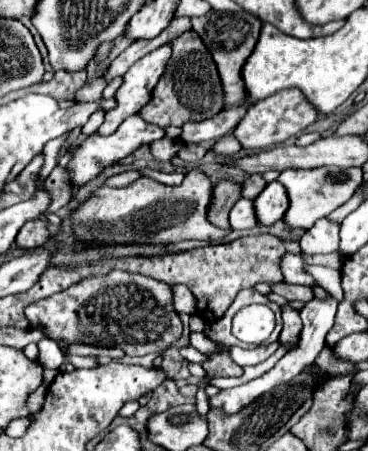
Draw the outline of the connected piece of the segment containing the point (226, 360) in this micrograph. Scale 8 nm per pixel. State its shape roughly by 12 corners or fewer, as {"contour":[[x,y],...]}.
{"contour":[[226,353],[202,365],[208,377],[240,377],[242,367]]}

